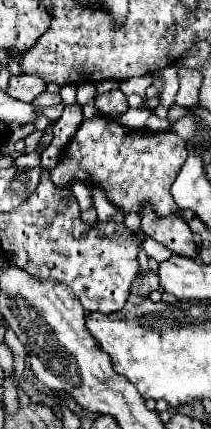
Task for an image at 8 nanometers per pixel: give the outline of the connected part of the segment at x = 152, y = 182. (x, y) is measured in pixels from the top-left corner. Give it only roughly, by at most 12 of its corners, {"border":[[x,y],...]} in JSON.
{"border":[[83,119],[49,175],[125,213],[179,211],[175,133]]}

